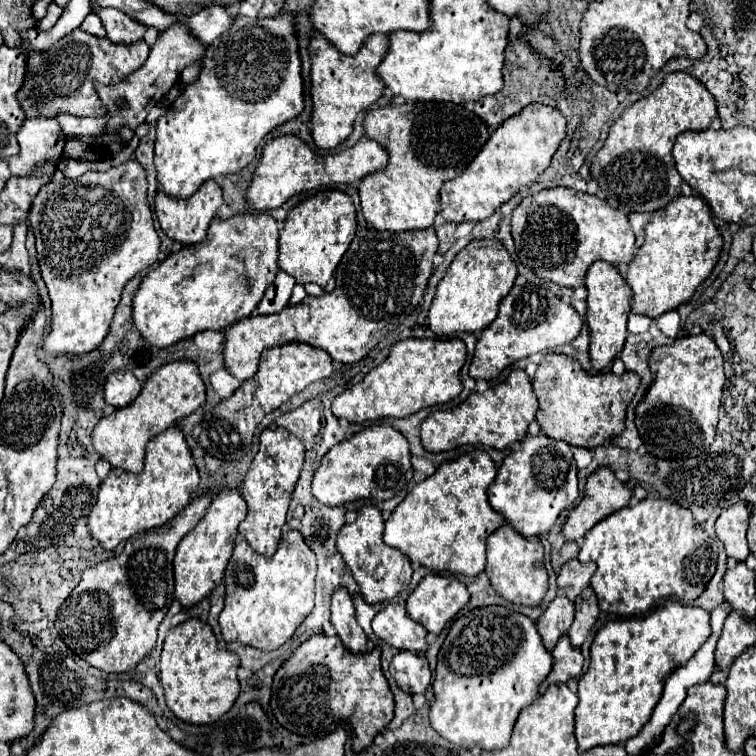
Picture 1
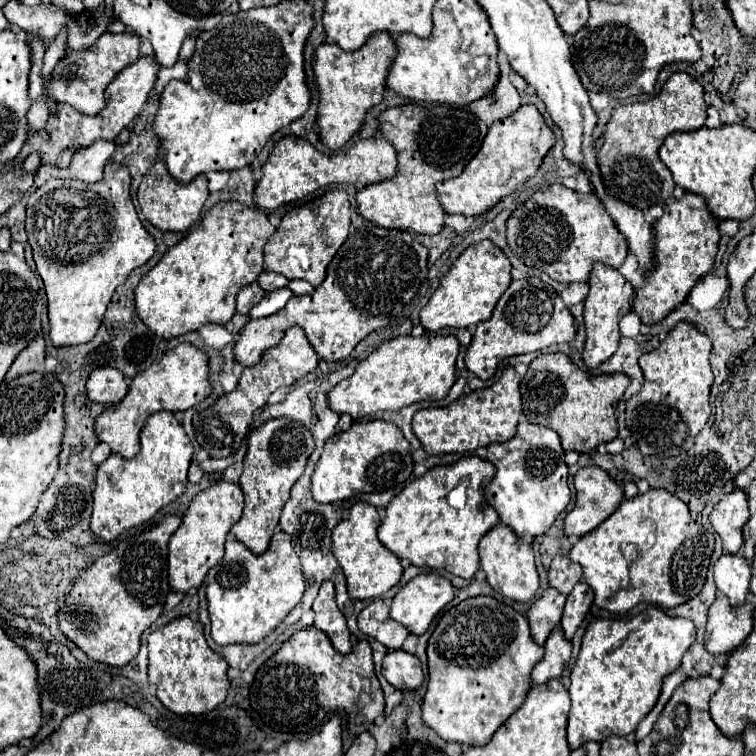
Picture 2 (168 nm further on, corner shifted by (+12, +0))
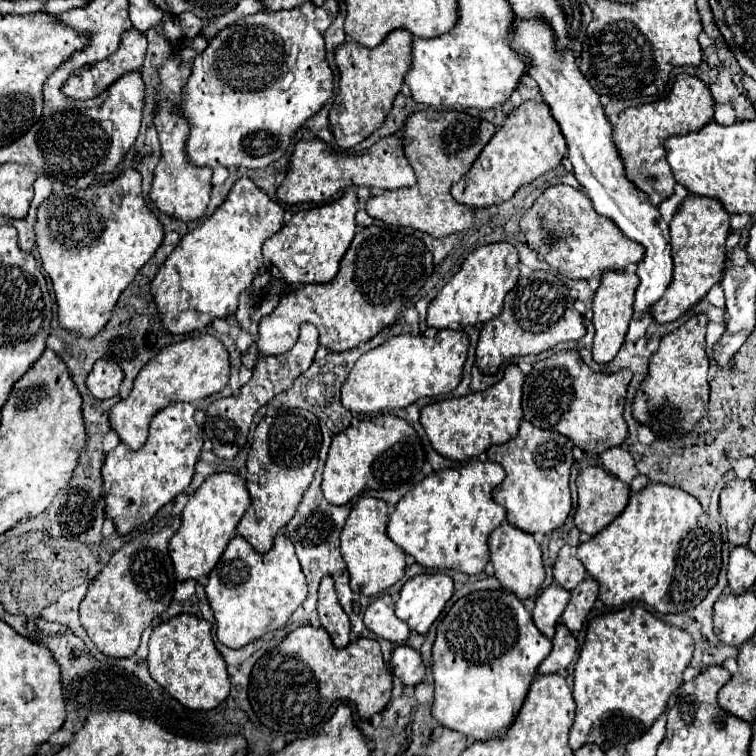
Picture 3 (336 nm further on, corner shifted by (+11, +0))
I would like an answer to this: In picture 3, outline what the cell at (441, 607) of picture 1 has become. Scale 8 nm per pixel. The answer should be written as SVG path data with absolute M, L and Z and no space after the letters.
M417 574L403 584L399 600L395 602L395 614L405 620L413 632L427 634L453 592L453 580L447 574Z

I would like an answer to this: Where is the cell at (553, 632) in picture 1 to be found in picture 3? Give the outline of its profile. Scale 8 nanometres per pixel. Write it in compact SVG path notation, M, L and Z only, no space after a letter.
M551 584L537 596L537 602L533 608L533 622L547 638L555 636L555 624L565 612L569 604L569 596L571 594L559 584Z

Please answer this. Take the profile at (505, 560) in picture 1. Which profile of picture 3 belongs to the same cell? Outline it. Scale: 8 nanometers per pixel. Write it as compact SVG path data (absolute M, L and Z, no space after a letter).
M501 524L489 536L489 550L491 550L491 562L495 566L495 576L505 590L515 592L517 598L521 598L521 600L537 596L537 592L545 580L545 566L543 566L541 548L533 540L531 534L519 530L511 524Z

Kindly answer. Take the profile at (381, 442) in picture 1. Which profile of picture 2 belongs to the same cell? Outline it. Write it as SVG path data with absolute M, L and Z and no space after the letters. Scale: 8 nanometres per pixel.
M384 420L354 422L346 432L328 438L312 474L312 498L316 502L348 500L362 492L384 492L412 476L412 458L402 432Z

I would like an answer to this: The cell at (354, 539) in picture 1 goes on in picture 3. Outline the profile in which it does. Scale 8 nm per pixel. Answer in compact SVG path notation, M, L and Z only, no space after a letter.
M361 496L353 506L343 532L341 554L351 574L351 590L363 596L377 596L405 574L405 552L387 538L387 504L373 496Z

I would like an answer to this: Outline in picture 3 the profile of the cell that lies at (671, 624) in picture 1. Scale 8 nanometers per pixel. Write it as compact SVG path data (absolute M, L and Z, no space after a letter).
M629 604L617 612L601 614L593 618L587 626L587 638L579 652L579 660L575 664L575 724L569 732L569 744L573 750L579 750L587 742L595 742L603 750L613 746L627 746L629 742L643 736L653 722L665 712L671 694L681 686L683 672L689 666L693 656L693 638L671 624L659 620L649 610L637 604Z

